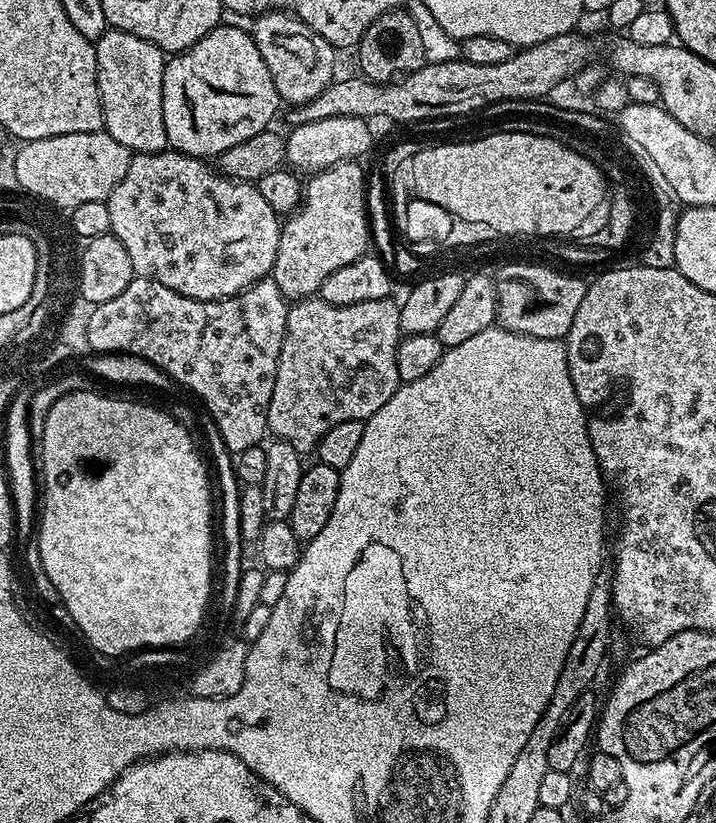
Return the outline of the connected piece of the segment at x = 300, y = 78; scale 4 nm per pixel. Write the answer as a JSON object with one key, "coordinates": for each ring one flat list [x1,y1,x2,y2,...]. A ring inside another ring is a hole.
{"coordinates":[[273,10,260,13,255,17,251,34,252,40,258,46,258,54,262,54,266,62,266,70,270,70,270,78,274,78,274,90,278,90,285,105,310,102,310,98,318,98,318,94,322,94,322,90,326,90,332,83,334,79,332,67,336,64,337,49,333,48,330,42,326,42,322,34,310,30,310,26,306,26,306,22,302,22,293,12]]}

